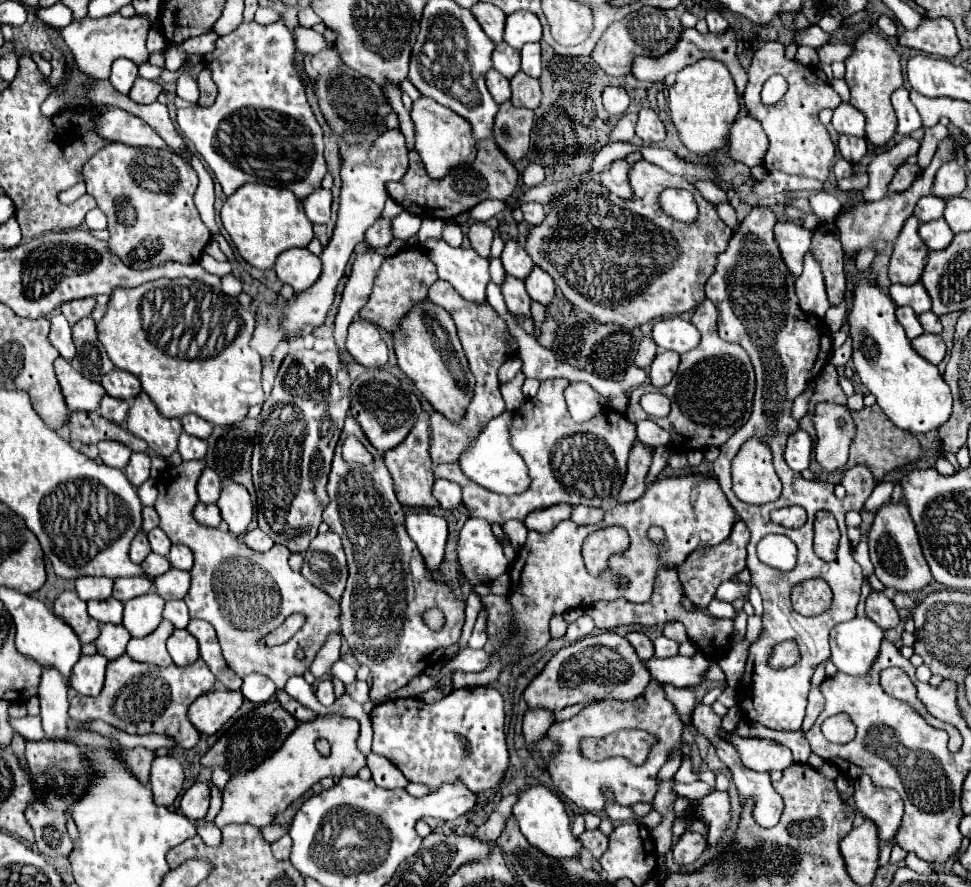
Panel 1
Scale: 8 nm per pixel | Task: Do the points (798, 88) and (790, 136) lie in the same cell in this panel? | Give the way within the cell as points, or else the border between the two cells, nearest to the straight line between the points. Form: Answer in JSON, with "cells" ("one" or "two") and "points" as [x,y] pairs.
{"cells":"one","points":[[794,111]]}

